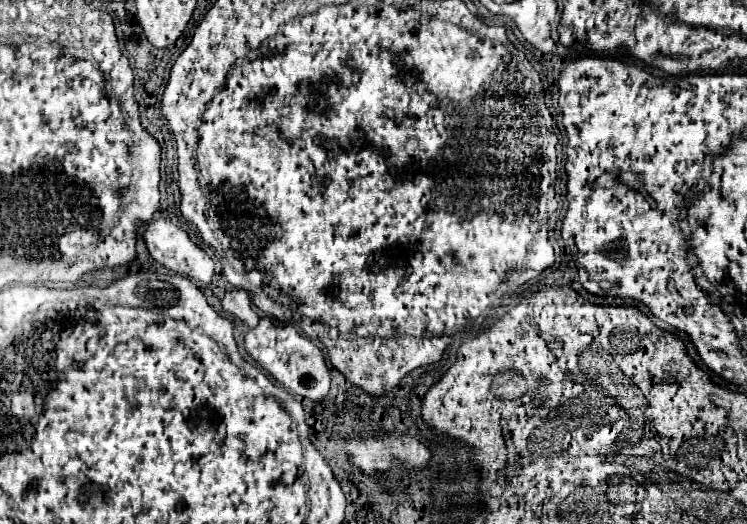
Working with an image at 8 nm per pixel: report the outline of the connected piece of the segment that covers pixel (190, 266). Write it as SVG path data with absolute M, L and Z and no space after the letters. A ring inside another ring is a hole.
M154 218L144 228L143 237L150 256L154 260L158 260L166 270L180 274L180 276L186 276L190 280L200 280L200 282L212 280L215 268L214 261L188 238L188 234L182 228L178 228L176 224L172 224L166 218Z

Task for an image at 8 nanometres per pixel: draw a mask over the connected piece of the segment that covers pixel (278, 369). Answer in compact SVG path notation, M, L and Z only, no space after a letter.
M262 316L258 326L244 336L244 348L266 372L270 372L292 394L310 400L322 400L328 394L330 374L322 350L312 340L300 336L292 324L278 324L270 316Z

